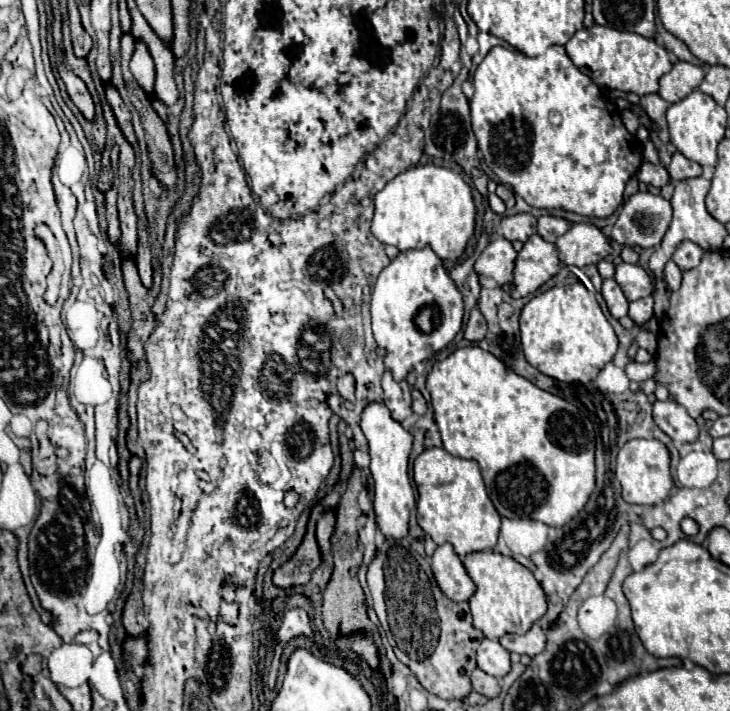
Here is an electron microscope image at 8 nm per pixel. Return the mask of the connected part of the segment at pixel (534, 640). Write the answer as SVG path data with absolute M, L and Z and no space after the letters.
M538 623L532 625L532 629L524 635L504 635L500 639L502 647L506 651L512 651L512 653L518 653L518 655L538 655L544 651L544 645L546 645L546 635L542 631L542 627Z

